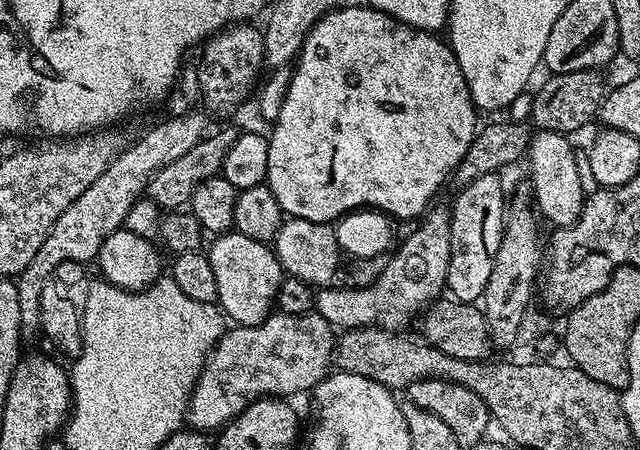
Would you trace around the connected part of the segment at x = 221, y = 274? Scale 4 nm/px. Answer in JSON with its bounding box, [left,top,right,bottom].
[208,233,284,327]

